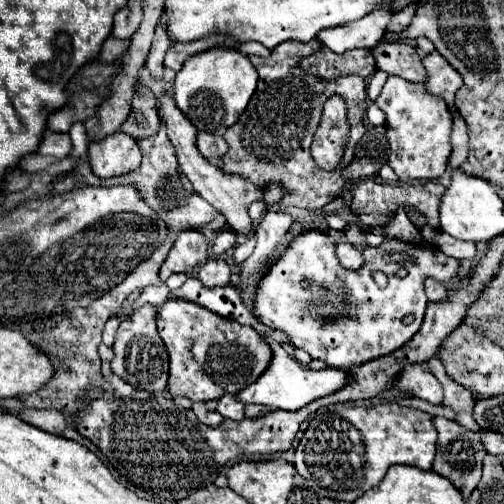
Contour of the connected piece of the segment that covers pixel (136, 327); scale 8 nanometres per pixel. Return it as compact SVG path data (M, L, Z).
M144 304L136 312L132 312L118 328L114 340L114 358L110 362L112 372L120 376L124 382L144 388L148 392L160 392L168 384L168 354L164 342L156 330L156 308Z

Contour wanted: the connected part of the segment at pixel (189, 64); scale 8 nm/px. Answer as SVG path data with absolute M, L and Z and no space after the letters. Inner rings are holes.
M212 48L188 58L174 80L174 100L176 106L190 118L200 132L224 134L226 128L238 122L240 114L246 110L258 82L258 72L238 50L232 48Z

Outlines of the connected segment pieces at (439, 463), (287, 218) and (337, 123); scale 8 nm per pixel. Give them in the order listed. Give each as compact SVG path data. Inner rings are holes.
M434 418L434 426L438 430L438 452L434 458L434 466L432 470L444 478L448 478L454 488L468 498L472 494L472 490L476 488L476 484L480 482L482 476L482 458L486 456L486 448L480 442L480 436L476 432L468 432L464 430L460 424L456 424L454 420L448 418Z
M268 208L256 228L256 250L248 260L242 262L242 282L256 282L268 270L268 266L280 256L288 244L288 232L292 226L292 216L284 210Z
M332 96L324 102L322 120L312 142L312 156L322 170L334 170L340 164L346 148L346 138L346 106L340 96Z

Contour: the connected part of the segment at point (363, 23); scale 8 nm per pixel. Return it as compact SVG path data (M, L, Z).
M374 10L356 22L346 22L322 30L318 34L318 40L336 54L344 54L352 48L374 48L382 38L384 24L388 24L390 16L392 10Z

